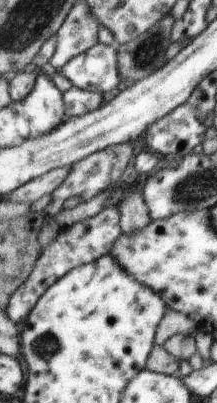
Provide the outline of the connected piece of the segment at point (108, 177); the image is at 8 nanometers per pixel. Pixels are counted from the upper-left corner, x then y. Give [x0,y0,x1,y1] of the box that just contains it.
[43,142,134,219]

